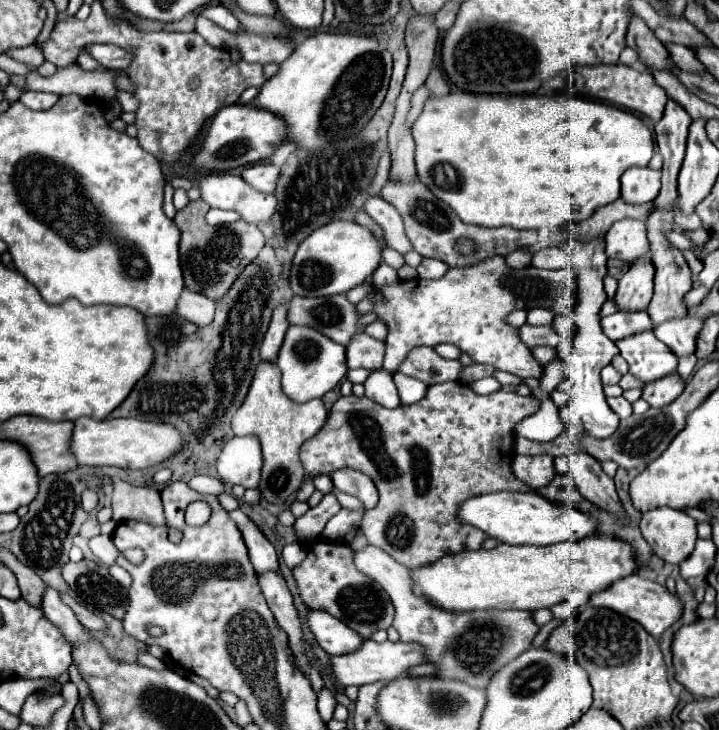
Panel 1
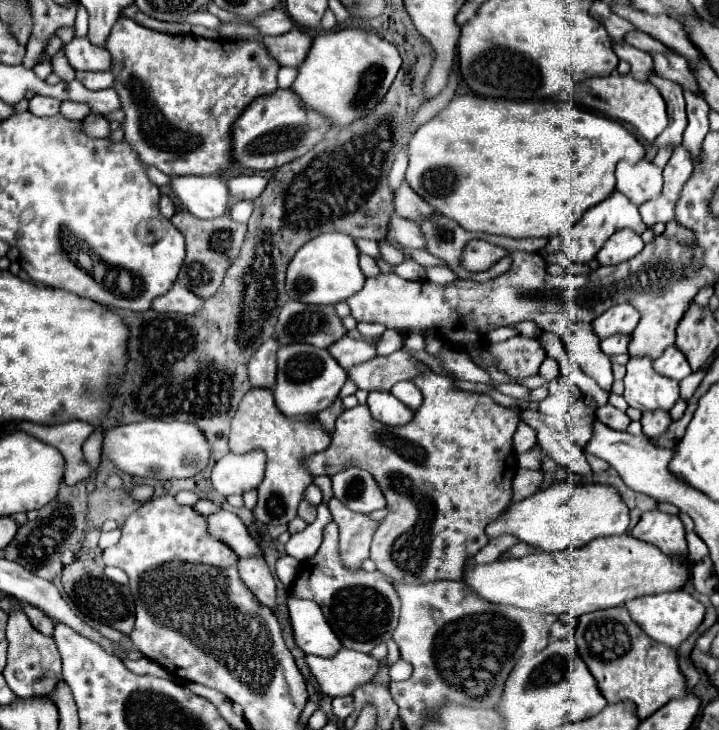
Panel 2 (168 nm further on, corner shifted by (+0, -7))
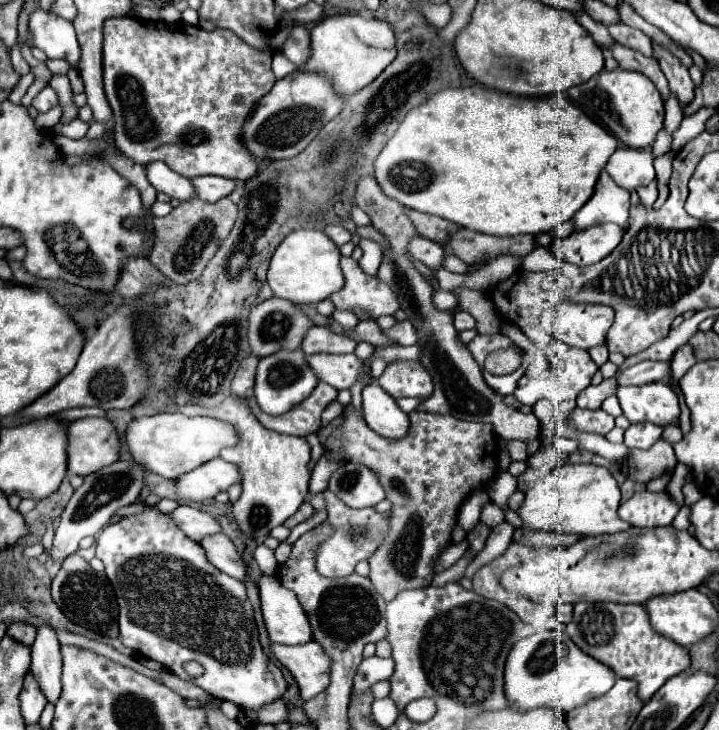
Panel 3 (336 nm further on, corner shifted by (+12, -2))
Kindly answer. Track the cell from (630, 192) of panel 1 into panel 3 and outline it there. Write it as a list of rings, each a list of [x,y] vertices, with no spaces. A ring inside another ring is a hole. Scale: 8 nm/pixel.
[[[620,147],[612,153],[612,157],[606,163],[608,175],[624,189],[632,191],[638,185],[648,185],[654,181],[654,167],[652,167],[654,155],[648,149],[630,149]]]

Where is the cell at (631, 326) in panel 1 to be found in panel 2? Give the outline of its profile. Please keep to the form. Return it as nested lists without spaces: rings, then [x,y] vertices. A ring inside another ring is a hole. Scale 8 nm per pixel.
[[[608,336],[600,342],[600,348],[612,356],[612,354],[626,354],[628,352],[628,340],[632,340],[632,336]]]

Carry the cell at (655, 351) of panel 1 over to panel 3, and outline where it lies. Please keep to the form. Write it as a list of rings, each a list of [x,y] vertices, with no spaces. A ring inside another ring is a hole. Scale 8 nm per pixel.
[[[646,383],[638,387],[620,387],[616,391],[622,411],[630,423],[654,423],[660,427],[674,425],[680,417],[680,401],[664,383]]]

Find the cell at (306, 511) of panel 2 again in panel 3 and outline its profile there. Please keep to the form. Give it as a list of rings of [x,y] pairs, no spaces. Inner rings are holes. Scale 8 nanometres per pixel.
[[[306,501],[306,503],[304,503],[304,505],[302,505],[302,507],[300,507],[300,509],[298,509],[298,511],[296,511],[292,517],[290,517],[290,519],[288,519],[284,525],[286,525],[288,529],[292,529],[292,527],[296,527],[298,523],[306,521],[306,519],[308,519],[312,513],[314,513],[314,511],[312,511],[312,505]]]

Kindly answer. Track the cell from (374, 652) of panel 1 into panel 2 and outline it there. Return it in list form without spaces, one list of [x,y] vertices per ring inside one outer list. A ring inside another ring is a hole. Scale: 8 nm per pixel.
[[[342,648],[334,658],[306,656],[306,664],[316,676],[322,692],[336,698],[352,694],[360,684],[368,684],[386,660],[376,660],[370,654]]]

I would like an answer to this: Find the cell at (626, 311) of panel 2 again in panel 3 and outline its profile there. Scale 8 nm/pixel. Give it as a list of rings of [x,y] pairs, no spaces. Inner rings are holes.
[[[564,301],[556,307],[552,335],[570,347],[590,349],[606,341],[612,319],[612,307]]]

